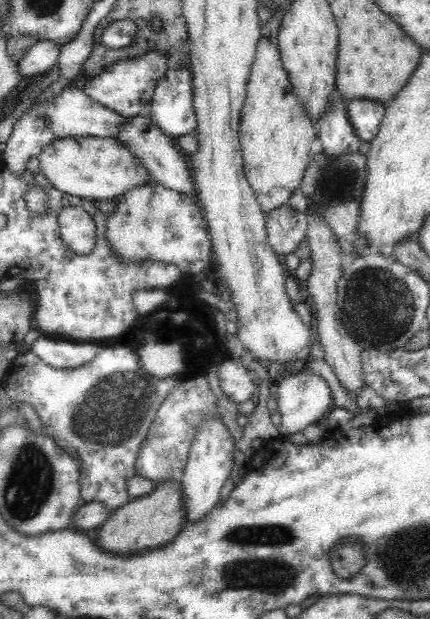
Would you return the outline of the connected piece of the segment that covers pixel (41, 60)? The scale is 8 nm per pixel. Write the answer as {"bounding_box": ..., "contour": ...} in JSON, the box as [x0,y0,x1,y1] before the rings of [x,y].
{"bounding_box":[16,40,60,77],"contour":[[[49,40],[38,41],[30,47],[25,55],[16,62],[18,75],[30,77],[45,77],[46,72],[57,65],[60,46]]]}

